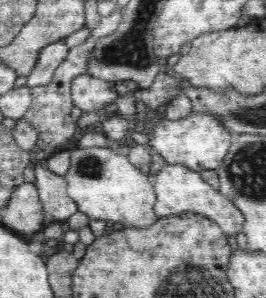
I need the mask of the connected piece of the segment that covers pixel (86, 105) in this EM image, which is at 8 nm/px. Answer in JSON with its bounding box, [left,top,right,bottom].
[70,73,118,113]

